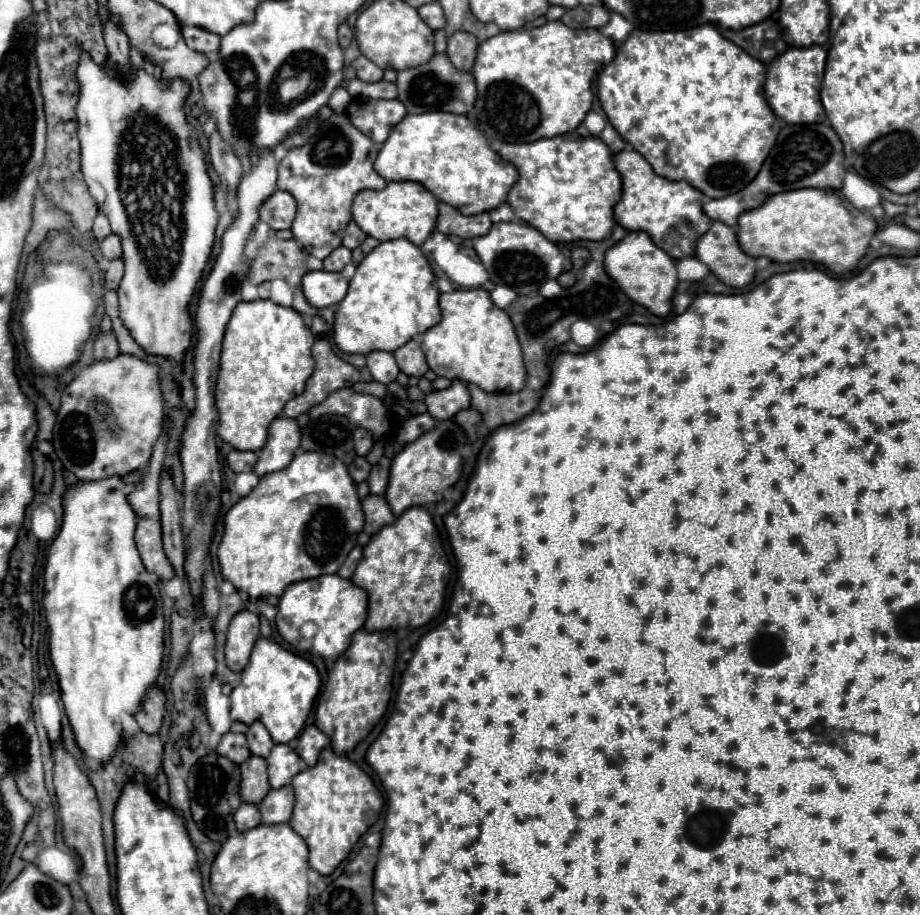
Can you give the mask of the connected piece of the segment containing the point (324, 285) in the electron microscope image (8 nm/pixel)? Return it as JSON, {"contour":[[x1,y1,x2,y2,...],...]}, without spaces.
{"contour":[[308,272,302,278,302,290,310,306,314,308,328,308,338,304,348,290,348,282,340,272]]}

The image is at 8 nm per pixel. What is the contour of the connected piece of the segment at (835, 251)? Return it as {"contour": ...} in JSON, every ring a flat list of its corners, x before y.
{"contour":[[802,188,770,196,760,208,744,212,738,218,738,244,754,258,764,256,780,264,810,260,824,264,834,274,846,274,866,254,876,228,876,220,848,204,846,198,842,200,834,190]]}

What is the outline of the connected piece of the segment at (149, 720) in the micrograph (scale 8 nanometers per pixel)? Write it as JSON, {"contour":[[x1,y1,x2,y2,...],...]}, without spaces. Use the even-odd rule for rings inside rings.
{"contour":[[154,686,148,690,146,702,142,710,136,714,136,722,144,732,158,732,164,722,164,714,166,714,166,696,158,686]]}

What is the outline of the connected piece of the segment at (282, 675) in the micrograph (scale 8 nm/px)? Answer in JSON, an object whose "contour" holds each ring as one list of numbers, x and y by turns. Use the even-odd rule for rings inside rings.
{"contour":[[258,638,248,666,242,672,242,682,230,694,232,720,250,726,260,720,276,744,290,744,304,728,308,714,320,690,320,674,312,662,296,656,268,638]]}

